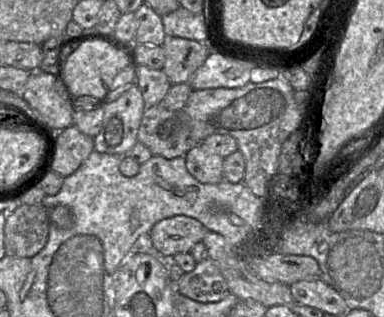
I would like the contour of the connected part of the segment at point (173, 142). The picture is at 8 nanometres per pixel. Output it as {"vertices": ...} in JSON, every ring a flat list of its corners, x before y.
{"vertices":[[162,101,156,105,145,108,138,129,137,141,145,145,151,151,152,155,158,155,166,159,185,156,193,145,197,145,192,144,190,119,185,111,183,109,169,110,162,105]]}

